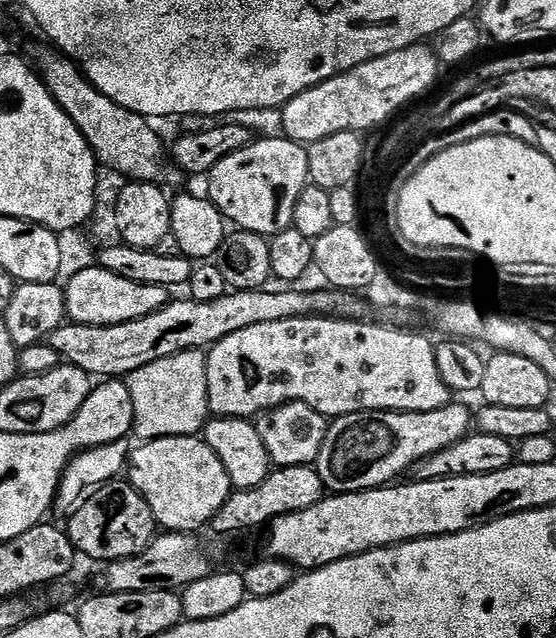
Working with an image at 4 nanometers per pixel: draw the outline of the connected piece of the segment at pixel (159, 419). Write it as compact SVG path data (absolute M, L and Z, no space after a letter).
M200 349L185 350L181 354L173 354L169 358L161 358L157 362L149 362L149 366L141 366L141 370L133 370L133 374L126 377L125 383L133 404L133 418L135 419L133 432L134 435L140 436L138 438L140 441L160 440L166 436L199 436L202 433L209 419L209 409L207 407L207 357Z

